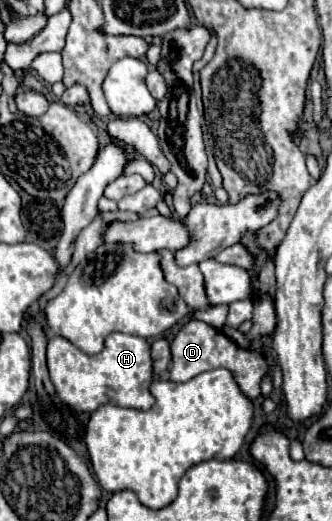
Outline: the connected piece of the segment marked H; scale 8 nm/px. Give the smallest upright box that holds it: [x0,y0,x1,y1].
[46,331,154,413]

